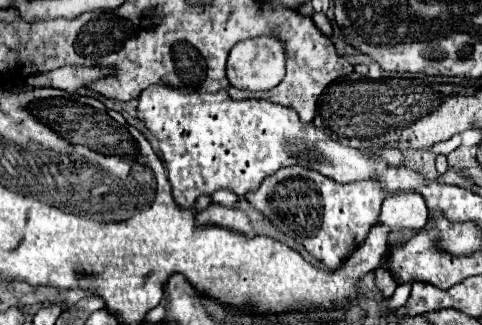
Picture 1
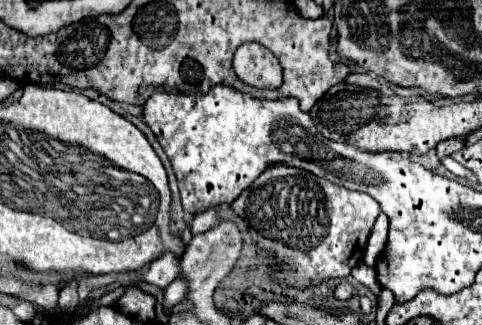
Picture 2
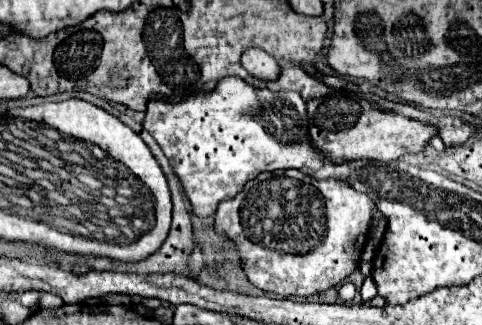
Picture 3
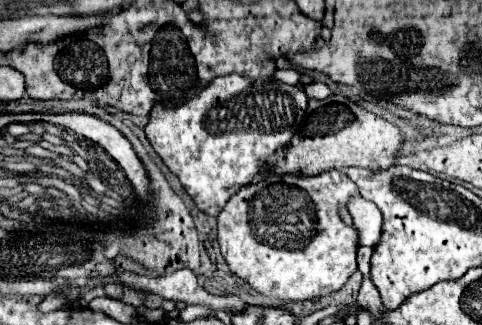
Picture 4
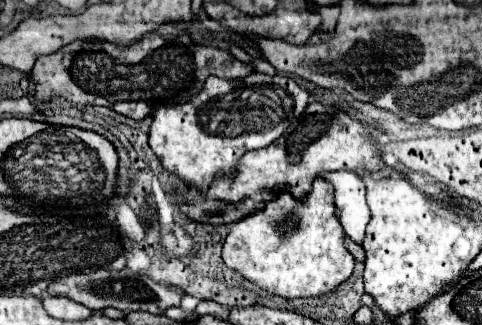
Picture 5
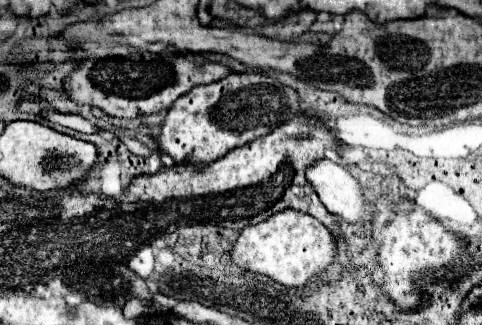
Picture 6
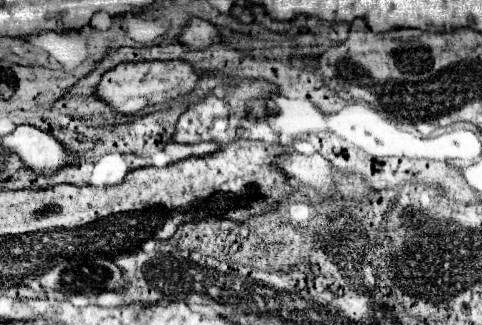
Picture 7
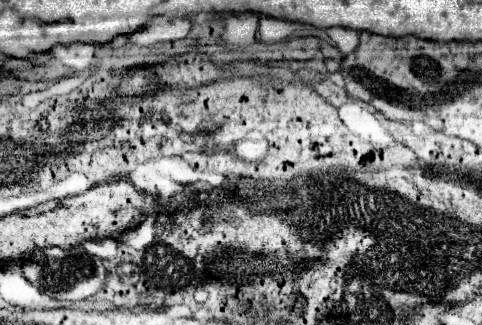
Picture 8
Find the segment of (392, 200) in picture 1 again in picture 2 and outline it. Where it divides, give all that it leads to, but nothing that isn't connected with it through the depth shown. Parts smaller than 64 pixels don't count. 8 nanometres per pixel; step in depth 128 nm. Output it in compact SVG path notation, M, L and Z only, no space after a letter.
M380 214L372 232L370 232L370 238L368 238L368 246L366 246L366 258L364 262L368 266L374 266L380 252L384 250L384 244L386 244L386 232L388 232L388 216L386 214Z

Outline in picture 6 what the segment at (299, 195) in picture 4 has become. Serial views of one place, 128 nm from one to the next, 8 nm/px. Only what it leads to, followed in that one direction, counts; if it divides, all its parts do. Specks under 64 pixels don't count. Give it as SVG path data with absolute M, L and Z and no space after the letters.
M296 210L278 212L256 226L244 228L232 248L232 260L240 268L266 274L284 286L304 286L312 276L320 276L330 266L334 254L336 242L328 228L316 218Z

